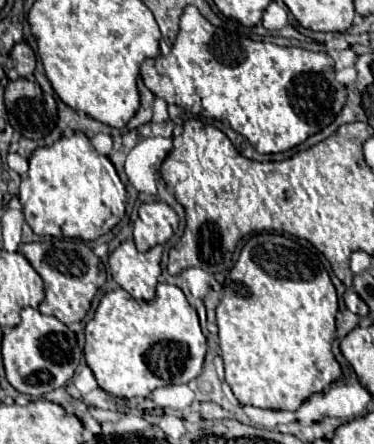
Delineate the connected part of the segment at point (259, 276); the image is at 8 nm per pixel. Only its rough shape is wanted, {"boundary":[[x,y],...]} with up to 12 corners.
{"boundary":[[257,233],[217,307],[225,383],[295,411],[341,377],[319,257]]}

